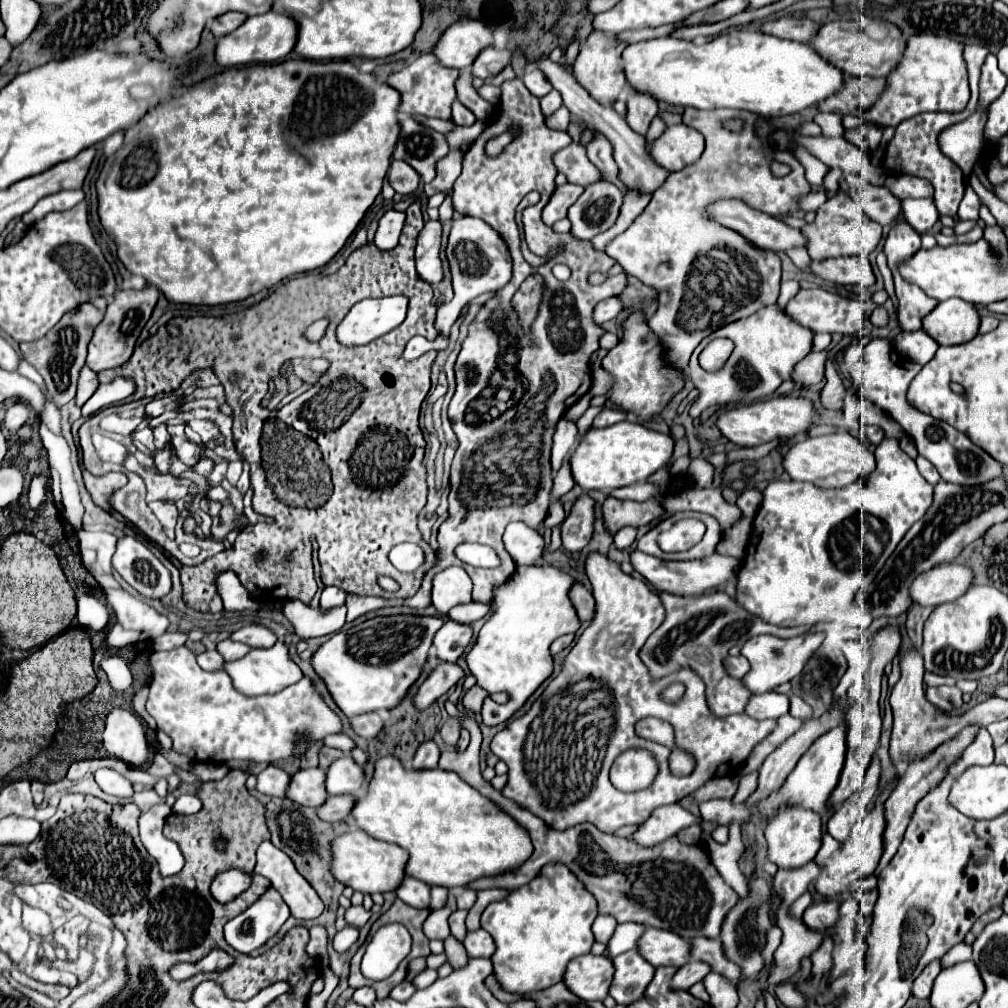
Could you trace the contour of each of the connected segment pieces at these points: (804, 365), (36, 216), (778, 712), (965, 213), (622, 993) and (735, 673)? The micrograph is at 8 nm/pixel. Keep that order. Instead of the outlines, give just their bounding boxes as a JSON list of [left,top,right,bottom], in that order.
[[793,350,827,386],[23,190,83,226],[745,692,789,720],[957,186,981,222],[609,948,655,1006],[725,656,749,678]]

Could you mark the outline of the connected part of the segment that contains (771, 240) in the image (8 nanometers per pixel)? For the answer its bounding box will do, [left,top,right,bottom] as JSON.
[709,200,807,252]

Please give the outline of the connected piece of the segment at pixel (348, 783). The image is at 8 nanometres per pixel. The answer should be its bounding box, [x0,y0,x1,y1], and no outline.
[327,756,365,794]

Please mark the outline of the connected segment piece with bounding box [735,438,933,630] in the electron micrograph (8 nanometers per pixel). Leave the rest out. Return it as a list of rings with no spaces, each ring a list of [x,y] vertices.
[[[885,438],[877,450],[877,468],[869,480],[859,480],[841,490],[821,490],[809,482],[775,480],[763,490],[763,502],[753,522],[743,566],[737,572],[735,600],[749,614],[761,620],[791,628],[819,622],[839,622],[855,628],[869,628],[871,616],[855,604],[859,590],[867,588],[893,554],[913,522],[921,520],[933,502],[933,486],[919,474],[915,460],[899,448],[899,440]]]

